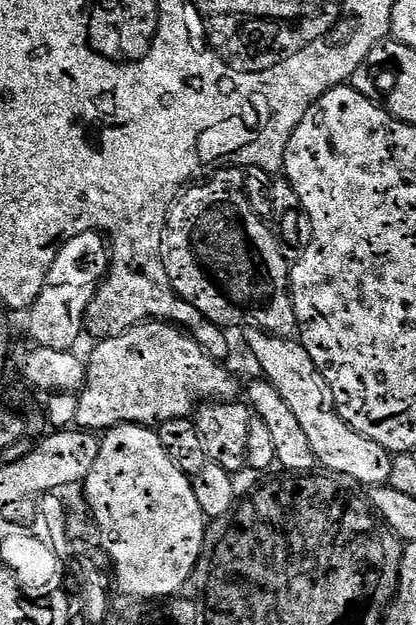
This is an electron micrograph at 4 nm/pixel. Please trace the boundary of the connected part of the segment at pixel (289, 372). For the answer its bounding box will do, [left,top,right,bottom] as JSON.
[252,330,393,486]

